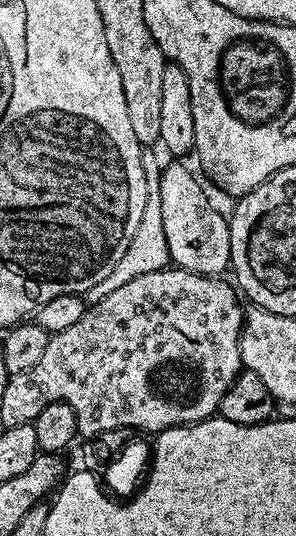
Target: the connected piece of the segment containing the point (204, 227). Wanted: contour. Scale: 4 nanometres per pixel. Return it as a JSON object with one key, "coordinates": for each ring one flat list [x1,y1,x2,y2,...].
{"coordinates":[[169,162,161,172,161,181,155,184,155,194,161,203,161,221,163,222,163,234,167,238,169,247,169,259,174,265,188,272,194,272,200,276,220,277,221,272,230,267,231,258,231,234,229,233,228,219,213,209,213,204,209,201,207,193,201,189,199,181,193,177,193,172,189,168,184,168,184,163]]}

